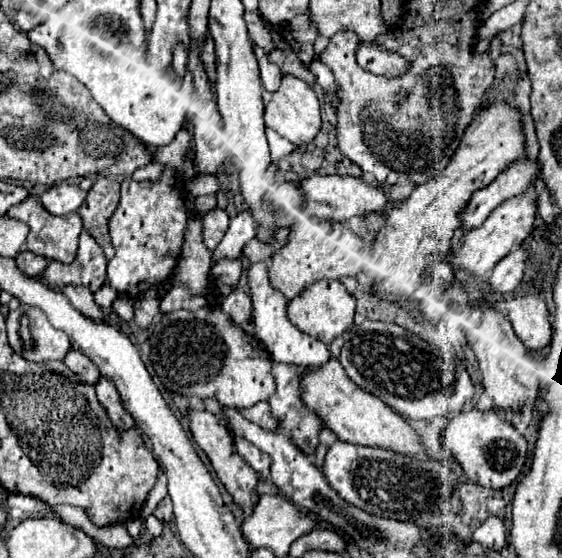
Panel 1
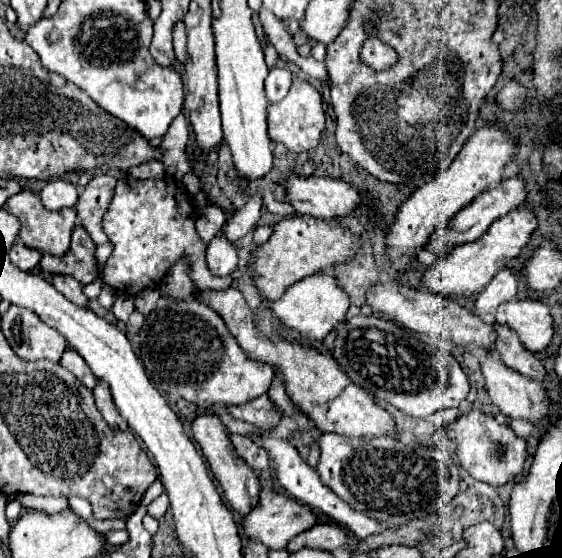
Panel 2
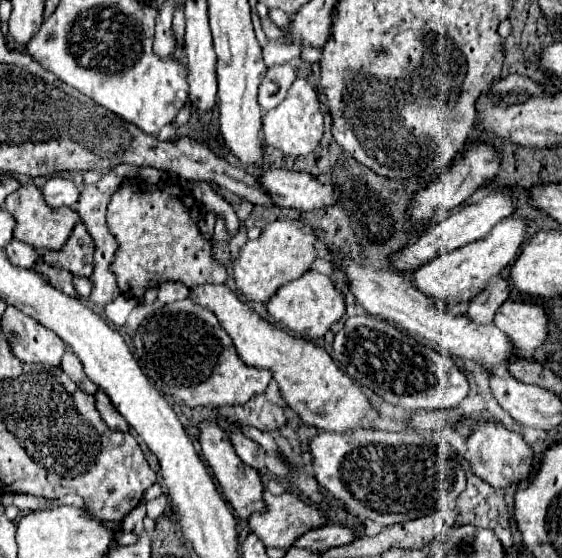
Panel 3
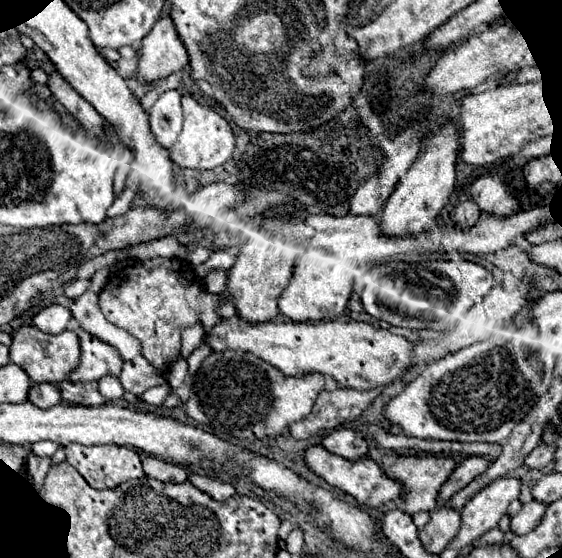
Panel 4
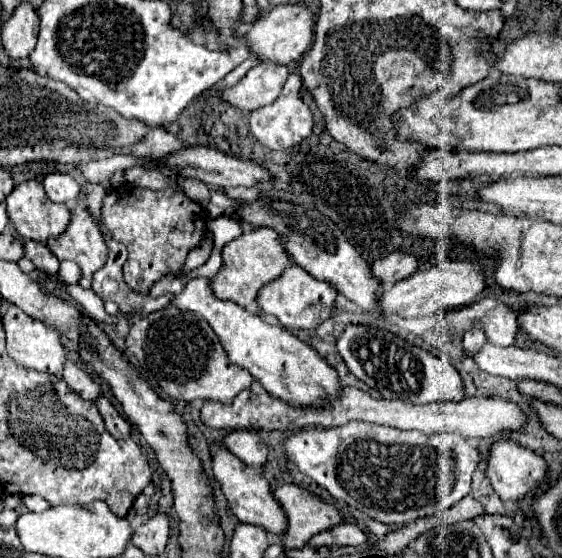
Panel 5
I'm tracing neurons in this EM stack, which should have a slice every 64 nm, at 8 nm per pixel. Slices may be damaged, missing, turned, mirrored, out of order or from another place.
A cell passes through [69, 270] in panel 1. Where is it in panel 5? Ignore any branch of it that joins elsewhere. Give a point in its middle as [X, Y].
[84, 244]

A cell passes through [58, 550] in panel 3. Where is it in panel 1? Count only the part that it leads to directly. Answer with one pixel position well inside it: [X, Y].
[37, 548]

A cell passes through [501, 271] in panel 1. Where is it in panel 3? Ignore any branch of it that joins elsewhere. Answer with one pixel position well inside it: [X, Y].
[483, 310]

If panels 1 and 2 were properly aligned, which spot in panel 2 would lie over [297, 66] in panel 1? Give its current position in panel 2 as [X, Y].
[301, 69]

